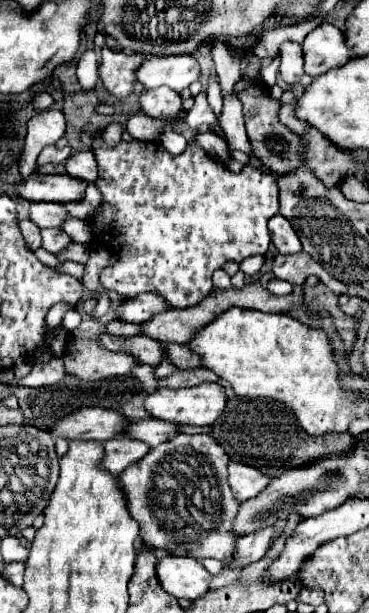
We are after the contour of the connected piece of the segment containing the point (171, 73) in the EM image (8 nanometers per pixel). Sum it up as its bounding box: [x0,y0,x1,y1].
[138,56,200,92]

